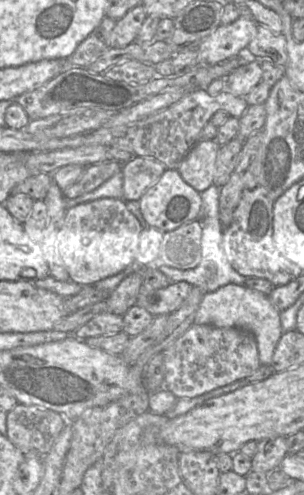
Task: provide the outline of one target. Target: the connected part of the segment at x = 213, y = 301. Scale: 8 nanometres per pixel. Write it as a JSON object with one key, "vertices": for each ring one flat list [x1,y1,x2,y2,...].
{"vertices":[[229,284,214,292,205,293,196,311,194,324,221,328,241,328,250,332,257,343,260,364,270,365,275,348,283,335,280,312,268,297,244,285]]}

